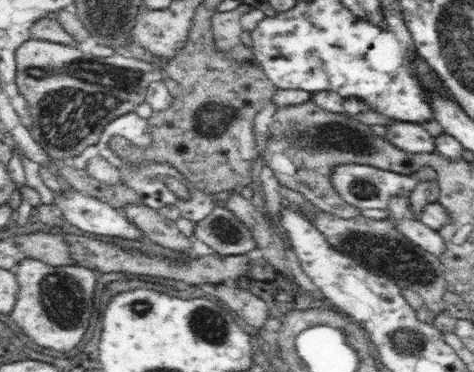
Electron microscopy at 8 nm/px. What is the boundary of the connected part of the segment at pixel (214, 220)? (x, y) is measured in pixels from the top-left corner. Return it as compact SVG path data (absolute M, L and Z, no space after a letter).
M215 206L194 226L193 239L206 243L218 255L246 255L257 246L250 229L226 206Z

